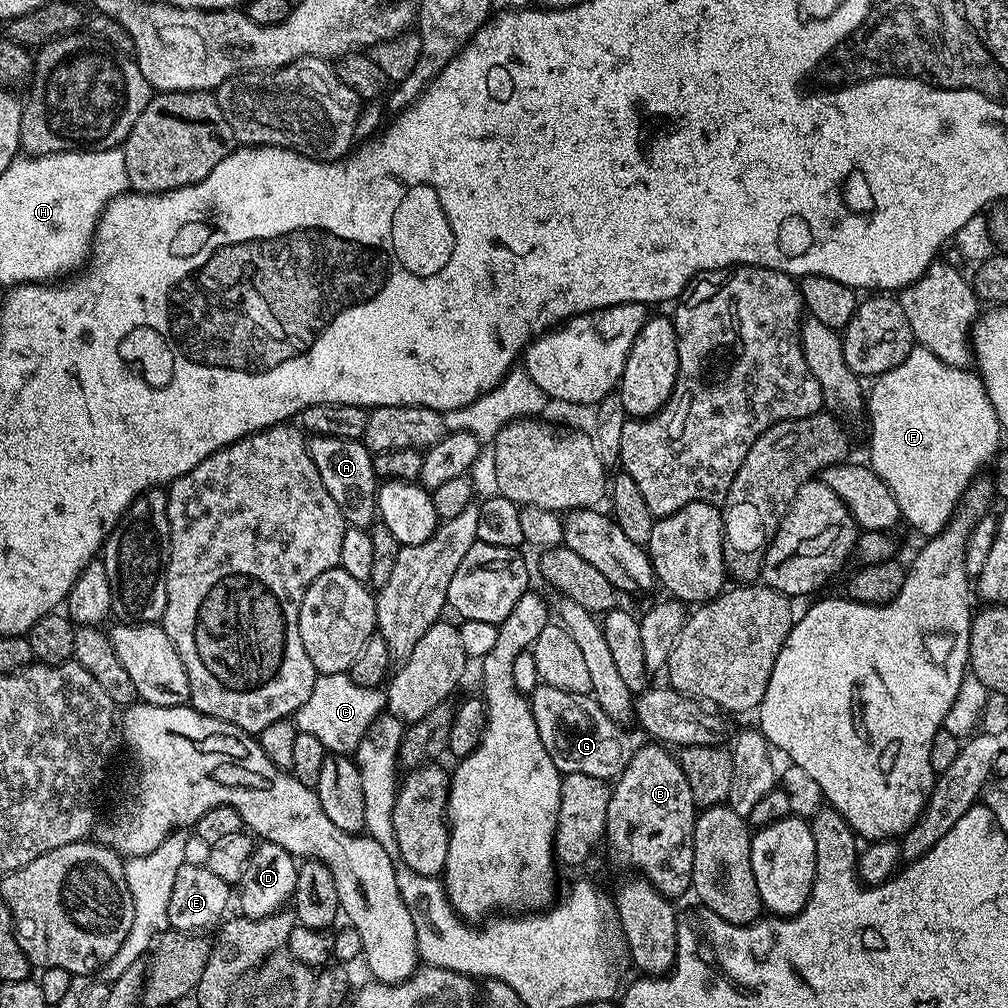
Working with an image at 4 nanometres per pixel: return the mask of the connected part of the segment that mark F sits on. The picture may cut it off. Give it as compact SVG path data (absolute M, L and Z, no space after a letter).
M914 346L910 350L910 354L901 364L894 366L890 370L886 370L881 376L875 377L871 381L872 392L866 396L866 417L872 425L868 428L868 457L867 463L878 474L878 478L882 478L882 482L886 482L886 486L890 486L890 494L894 494L894 502L898 502L898 510L902 517L903 523L909 524L916 532L921 532L921 537L927 538L937 536L943 528L948 527L952 517L956 515L956 509L960 507L968 487L971 486L973 480L981 475L980 467L984 463L991 461L995 457L998 449L1001 447L1000 435L1002 429L994 406L990 402L990 398L984 389L983 379L975 371L968 368L955 368L946 362L942 362L934 354L930 354L930 350Z

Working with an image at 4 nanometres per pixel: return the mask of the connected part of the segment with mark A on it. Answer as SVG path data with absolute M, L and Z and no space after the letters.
M313 435L308 440L308 453L314 458L314 466L318 466L318 474L322 477L322 486L330 490L330 498L342 510L345 525L354 528L371 529L377 519L376 489L378 477L372 465L373 453L360 440L347 440L333 436Z

